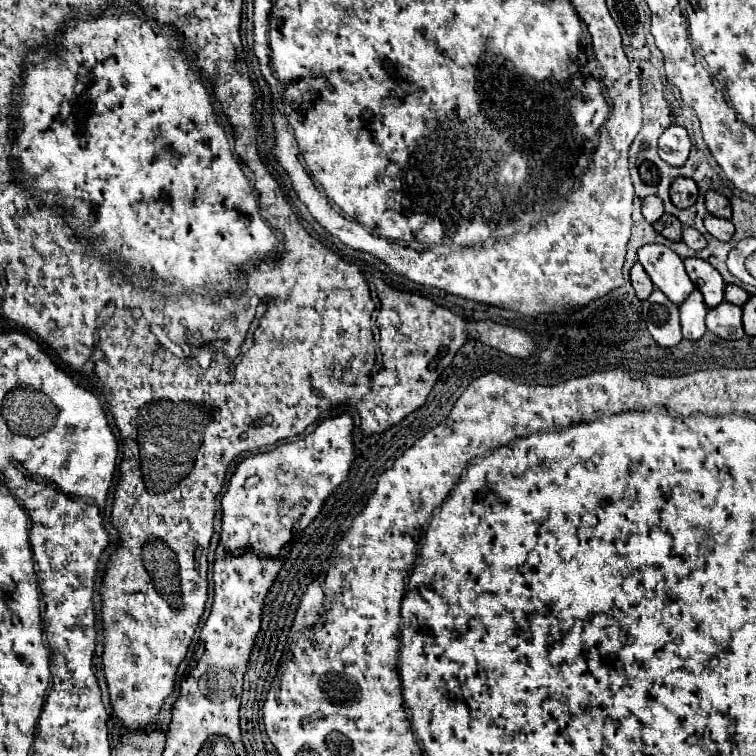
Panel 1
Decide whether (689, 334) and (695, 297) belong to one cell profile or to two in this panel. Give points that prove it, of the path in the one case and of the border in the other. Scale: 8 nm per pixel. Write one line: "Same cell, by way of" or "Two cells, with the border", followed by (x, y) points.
Same cell, by way of (687, 333)

